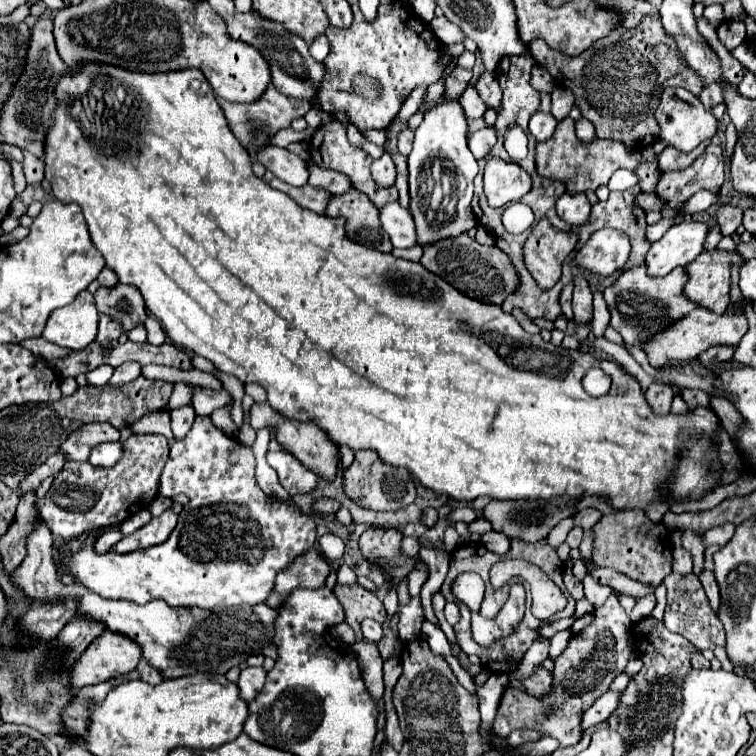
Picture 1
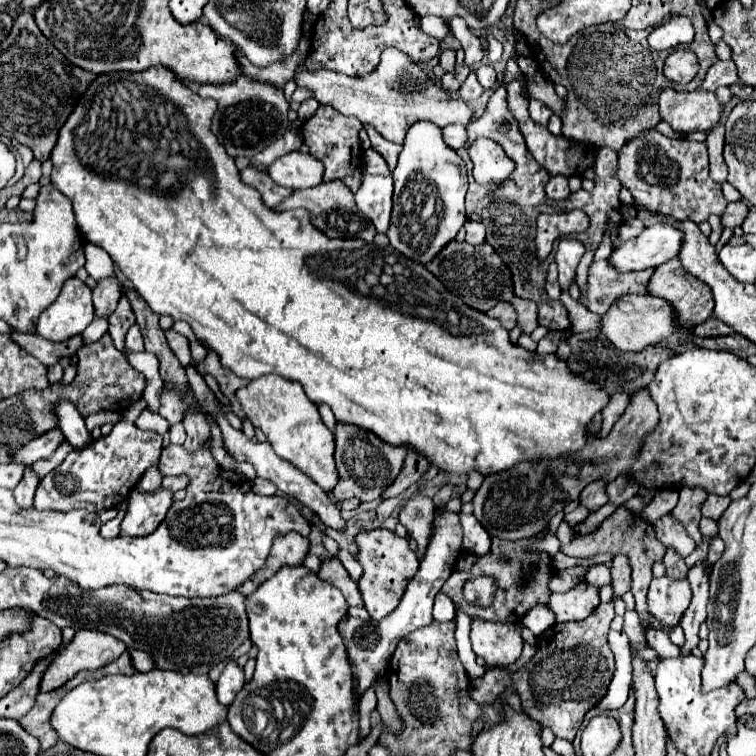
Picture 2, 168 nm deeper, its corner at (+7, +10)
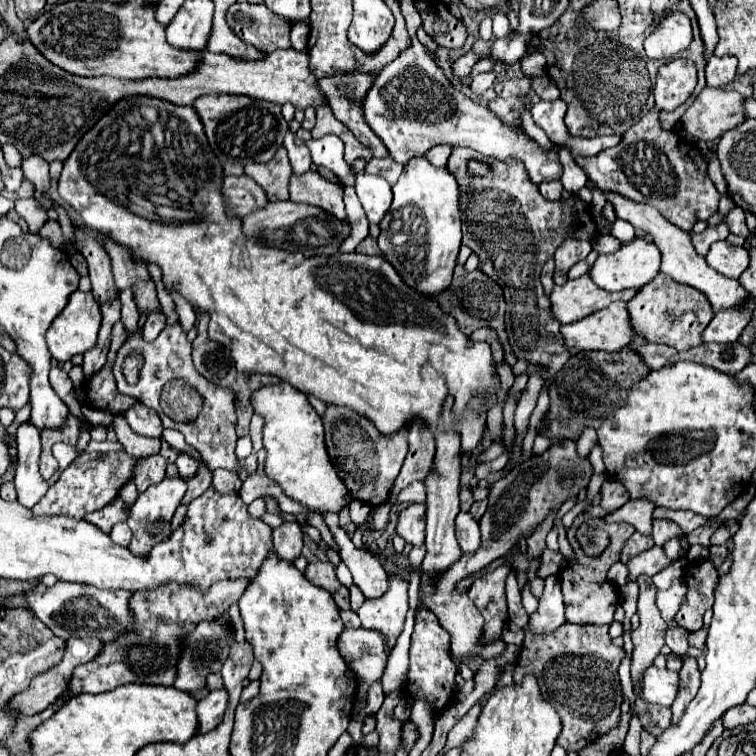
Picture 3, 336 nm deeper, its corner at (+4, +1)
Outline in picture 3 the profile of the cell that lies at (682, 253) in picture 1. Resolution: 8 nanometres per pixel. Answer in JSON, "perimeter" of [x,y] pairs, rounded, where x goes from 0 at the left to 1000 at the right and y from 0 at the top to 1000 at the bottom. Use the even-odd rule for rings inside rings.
{"perimeter":[[[841,315],[831,323],[825,323],[812,336],[794,336],[791,344],[786,347],[786,352],[780,354],[780,365],[794,381],[799,381],[804,386],[817,386],[817,384],[828,384],[828,381],[847,384],[852,376],[862,373],[873,362],[873,349],[876,349],[876,336],[870,333],[870,325],[865,325],[865,320],[860,320],[854,315]]]}

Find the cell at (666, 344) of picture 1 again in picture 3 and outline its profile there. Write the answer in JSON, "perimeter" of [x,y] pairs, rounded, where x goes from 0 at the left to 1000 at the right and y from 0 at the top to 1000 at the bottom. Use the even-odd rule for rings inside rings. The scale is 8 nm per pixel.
{"perimeter":[[[817,397],[772,423],[743,431],[743,444],[757,463],[823,463],[844,442],[831,418],[831,402]]]}

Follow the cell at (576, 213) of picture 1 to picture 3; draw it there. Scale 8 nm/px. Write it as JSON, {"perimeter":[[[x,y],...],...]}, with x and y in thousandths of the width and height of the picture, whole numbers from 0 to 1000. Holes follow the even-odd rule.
{"perimeter":[[[730,238],[730,241],[717,241],[714,243],[714,254],[722,265],[743,265],[743,241],[741,238]]]}

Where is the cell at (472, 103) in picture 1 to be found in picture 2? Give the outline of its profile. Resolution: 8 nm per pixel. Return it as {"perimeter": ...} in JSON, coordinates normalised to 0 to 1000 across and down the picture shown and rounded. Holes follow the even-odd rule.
{"perimeter":[[[623,94],[620,102],[615,104],[615,110],[612,110],[610,118],[607,118],[607,128],[610,128],[612,134],[626,134],[626,131],[631,131],[636,123],[639,123],[639,115],[636,115],[636,110],[631,107],[628,94]]]}

